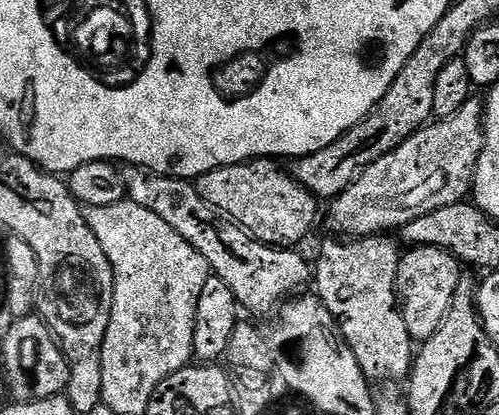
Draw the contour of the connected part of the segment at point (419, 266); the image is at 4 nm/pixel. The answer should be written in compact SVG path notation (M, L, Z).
M416 245L400 256L395 289L399 292L401 308L412 338L426 339L437 331L445 311L449 311L449 303L453 299L453 291L457 291L460 276L460 262L444 249Z

